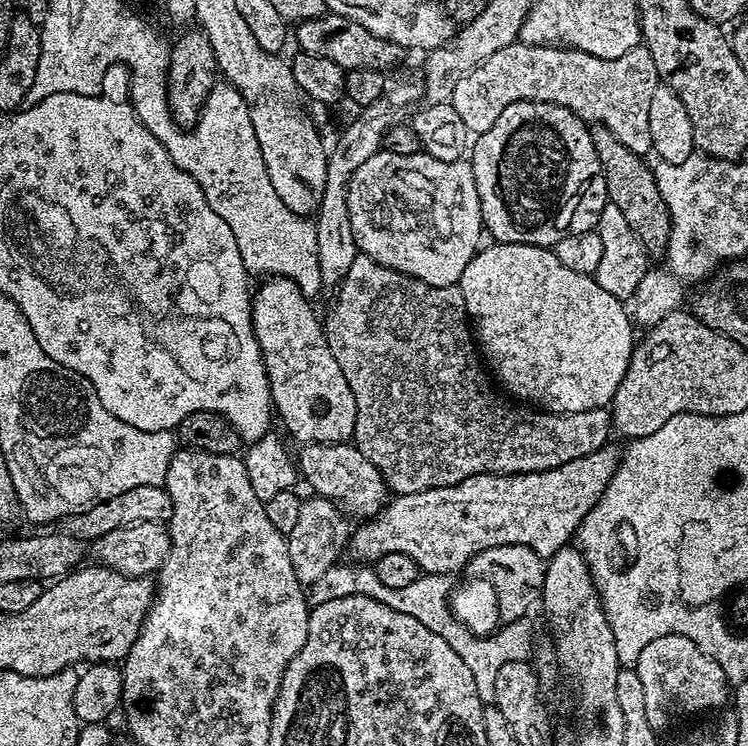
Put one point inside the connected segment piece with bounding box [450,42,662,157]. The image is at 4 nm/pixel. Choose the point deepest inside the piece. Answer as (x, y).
(615, 92)

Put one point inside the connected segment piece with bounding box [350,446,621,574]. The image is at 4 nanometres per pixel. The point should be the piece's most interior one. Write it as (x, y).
(441, 529)

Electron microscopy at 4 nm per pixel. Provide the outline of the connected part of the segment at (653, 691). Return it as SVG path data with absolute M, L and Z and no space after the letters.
M666 634L662 638L654 638L654 642L649 642L638 654L638 662L634 665L639 681L642 682L642 695L646 702L646 718L650 721L650 726L657 730L668 728L672 720L679 716L692 716L695 712L708 712L711 708L720 708L730 700L730 685L726 674L722 674L722 666L714 662L690 638L679 636L678 634Z

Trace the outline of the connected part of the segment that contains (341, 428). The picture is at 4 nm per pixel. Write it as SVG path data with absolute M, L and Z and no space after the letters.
M281 279L280 300L252 300L252 328L256 331L256 341L264 359L264 369L268 375L268 387L272 395L275 415L284 423L284 428L297 440L297 445L342 444L357 435L356 403L350 382L342 378L334 354L326 342L326 334L321 317L311 308L309 297L300 293L300 287L292 280Z

